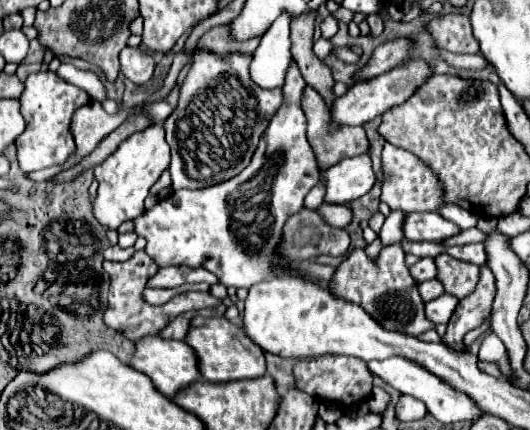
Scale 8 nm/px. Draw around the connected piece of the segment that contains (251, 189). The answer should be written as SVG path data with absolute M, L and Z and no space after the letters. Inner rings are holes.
M289 67L283 86L283 104L271 118L259 150L255 152L251 164L227 180L225 184L215 184L215 188L201 190L175 190L161 202L157 202L151 210L143 212L143 216L135 218L135 232L147 240L145 252L163 268L163 266L191 266L205 268L213 272L221 284L235 288L249 288L257 282L267 280L269 276L297 276L291 264L283 260L277 252L283 240L283 226L291 214L303 210L303 200L307 192L319 182L319 166L313 154L311 144L307 142L307 118L301 110L301 96L305 90L305 80L300 78L297 67Z

